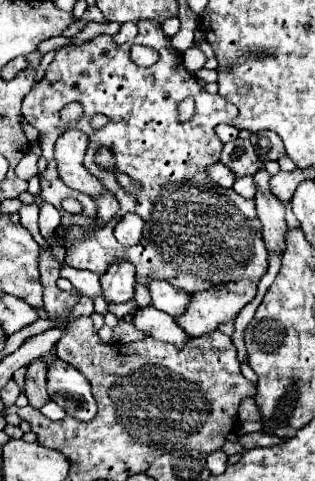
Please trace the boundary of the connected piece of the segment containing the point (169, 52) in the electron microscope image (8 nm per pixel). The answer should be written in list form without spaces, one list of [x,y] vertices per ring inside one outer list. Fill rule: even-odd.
[[[141,21],[139,35],[133,43],[117,45],[111,35],[99,35],[79,47],[65,45],[55,53],[45,77],[23,101],[21,113],[39,131],[39,145],[49,163],[41,173],[39,197],[61,213],[59,227],[63,231],[73,225],[87,231],[89,227],[95,227],[95,201],[61,181],[53,155],[57,133],[69,129],[69,125],[59,117],[61,109],[69,103],[79,103],[83,107],[83,119],[77,121],[75,127],[89,135],[83,163],[85,169],[113,191],[121,205],[119,213],[107,225],[93,229],[87,239],[65,243],[65,263],[69,267],[103,275],[115,261],[129,261],[135,267],[139,285],[146,286],[149,281],[159,279],[191,295],[237,277],[259,279],[265,275],[267,251],[261,237],[261,221],[257,219],[255,201],[243,199],[233,189],[213,185],[207,175],[207,165],[217,163],[223,149],[223,143],[215,135],[215,125],[221,121],[233,121],[237,109],[221,95],[211,95],[197,83],[197,79],[183,67],[181,55],[171,49],[161,23]],[[131,45],[153,47],[159,51],[159,61],[153,67],[135,65],[129,57]],[[181,97],[195,99],[195,115],[187,123],[177,121],[177,105]],[[95,113],[109,117],[109,123],[101,131],[93,131],[89,125],[89,119]],[[101,145],[109,147],[117,157],[117,173],[125,173],[135,183],[141,183],[143,189],[139,193],[125,191],[117,181],[117,173],[101,171],[95,165],[93,157]],[[65,197],[75,197],[85,207],[83,215],[65,213],[61,207]],[[127,213],[135,213],[145,221],[141,243],[135,247],[119,245],[113,235],[113,227]]]

